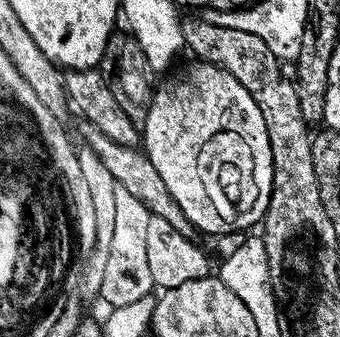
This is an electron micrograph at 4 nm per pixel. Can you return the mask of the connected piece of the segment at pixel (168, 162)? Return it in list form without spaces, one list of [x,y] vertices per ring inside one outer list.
[[[192,61],[181,75],[155,88],[146,121],[142,124],[142,151],[158,169],[170,197],[197,232],[228,235],[263,220],[272,192],[272,154],[262,109],[230,73],[213,63]]]

